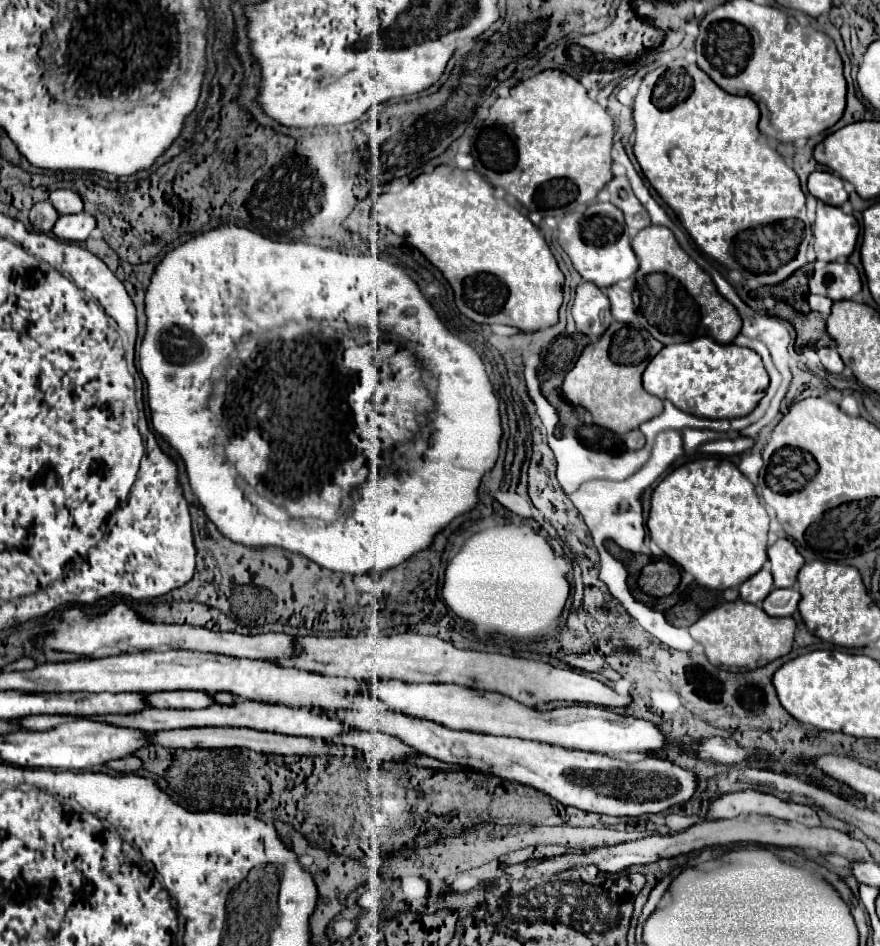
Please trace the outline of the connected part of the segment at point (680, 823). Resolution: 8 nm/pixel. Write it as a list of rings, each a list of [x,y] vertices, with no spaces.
[[[666,815],[666,825],[670,827],[670,831],[672,833],[678,833],[678,831],[684,831],[684,829],[688,829],[690,825],[694,825],[694,823],[698,823],[700,819],[698,817],[684,817],[684,815]]]

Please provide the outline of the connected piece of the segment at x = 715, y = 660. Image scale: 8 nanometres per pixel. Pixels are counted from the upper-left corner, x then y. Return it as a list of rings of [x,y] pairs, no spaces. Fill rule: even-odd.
[[[746,601],[724,603],[706,615],[702,615],[692,627],[690,635],[704,645],[706,657],[716,667],[740,667],[740,669],[758,669],[766,663],[784,657],[792,651],[794,645],[796,621],[792,617],[768,617],[758,605]]]

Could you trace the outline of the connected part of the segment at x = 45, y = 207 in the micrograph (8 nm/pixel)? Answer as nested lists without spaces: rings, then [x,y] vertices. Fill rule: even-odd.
[[[40,201],[30,211],[30,223],[34,225],[34,229],[38,229],[42,233],[50,233],[52,227],[56,225],[58,217],[60,215],[56,213],[56,209],[50,201]]]

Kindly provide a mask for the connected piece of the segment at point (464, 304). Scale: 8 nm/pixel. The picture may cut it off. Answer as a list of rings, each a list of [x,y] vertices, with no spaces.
[[[440,165],[432,173],[422,173],[400,193],[380,195],[372,205],[372,219],[378,225],[392,229],[392,233],[402,235],[408,243],[422,251],[452,285],[460,313],[476,323],[504,323],[522,331],[538,331],[558,323],[564,273],[560,271],[538,227],[506,199],[496,199],[494,187],[476,171]]]

